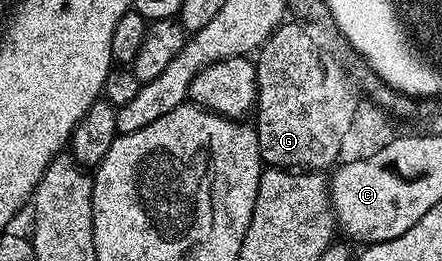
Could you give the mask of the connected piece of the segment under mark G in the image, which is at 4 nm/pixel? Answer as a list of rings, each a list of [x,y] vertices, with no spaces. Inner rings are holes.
[[[329,16],[289,21],[279,25],[257,50],[258,121],[253,122],[253,127],[258,134],[260,155],[267,166],[295,171],[326,171],[340,158],[344,135],[352,124],[358,105],[364,100],[362,81],[372,77],[372,69]]]

